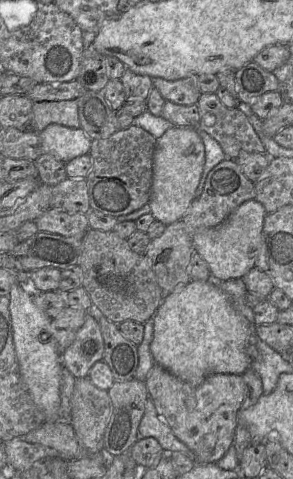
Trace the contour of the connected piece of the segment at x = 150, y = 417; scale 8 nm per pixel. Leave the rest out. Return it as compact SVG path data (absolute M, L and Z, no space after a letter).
M150 396L147 398L144 415L138 427L139 439L155 438L166 453L181 452L194 457L191 450L173 433L170 426L158 415Z

